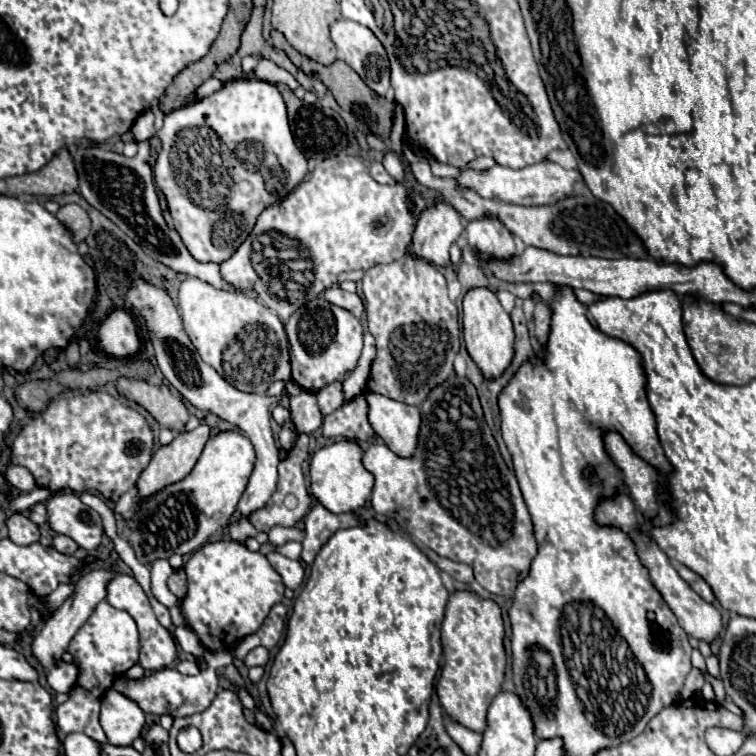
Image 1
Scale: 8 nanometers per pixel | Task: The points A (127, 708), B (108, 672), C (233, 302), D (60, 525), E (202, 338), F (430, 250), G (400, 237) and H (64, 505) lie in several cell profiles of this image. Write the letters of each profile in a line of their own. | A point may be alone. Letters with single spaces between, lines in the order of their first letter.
A
B
C E
D H
F
G

